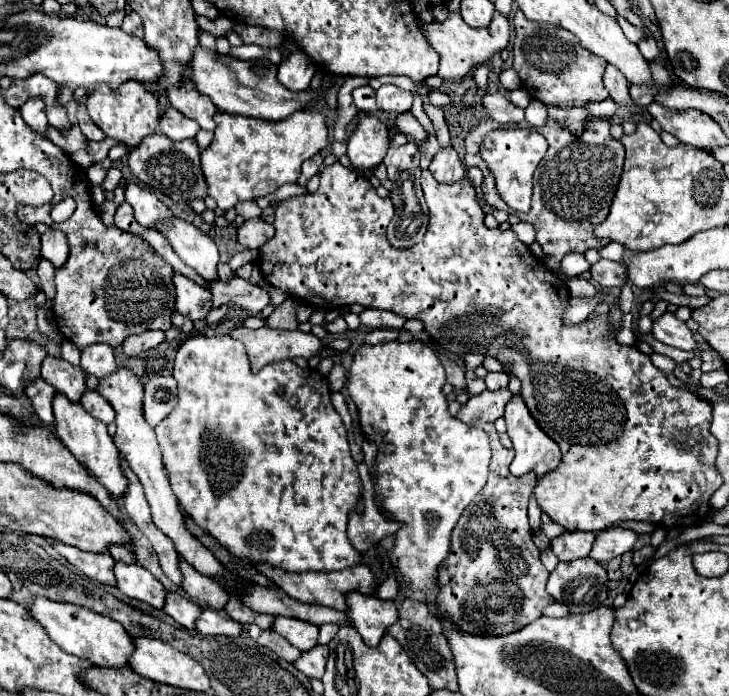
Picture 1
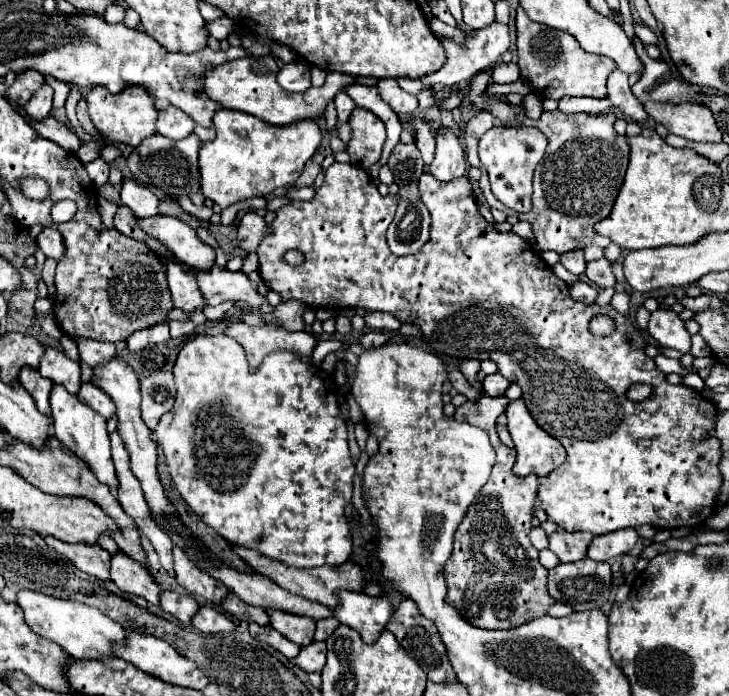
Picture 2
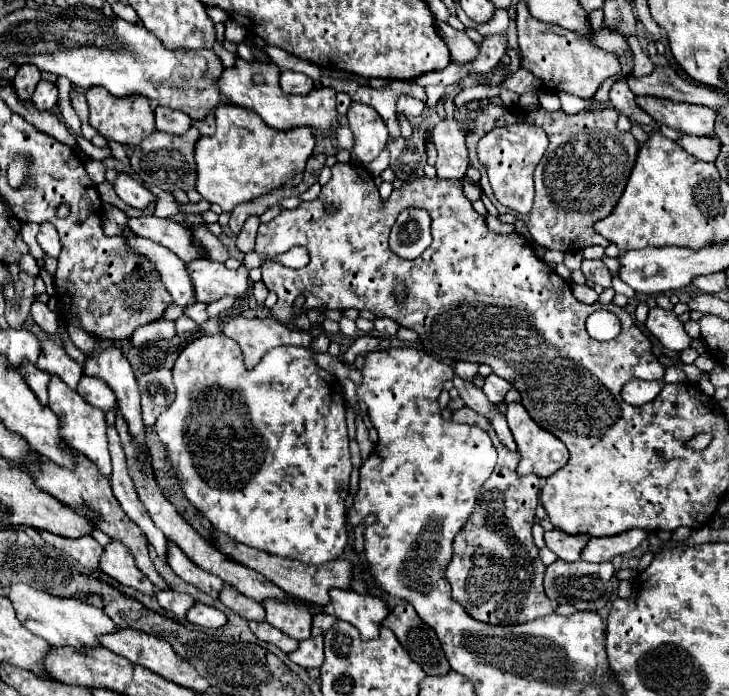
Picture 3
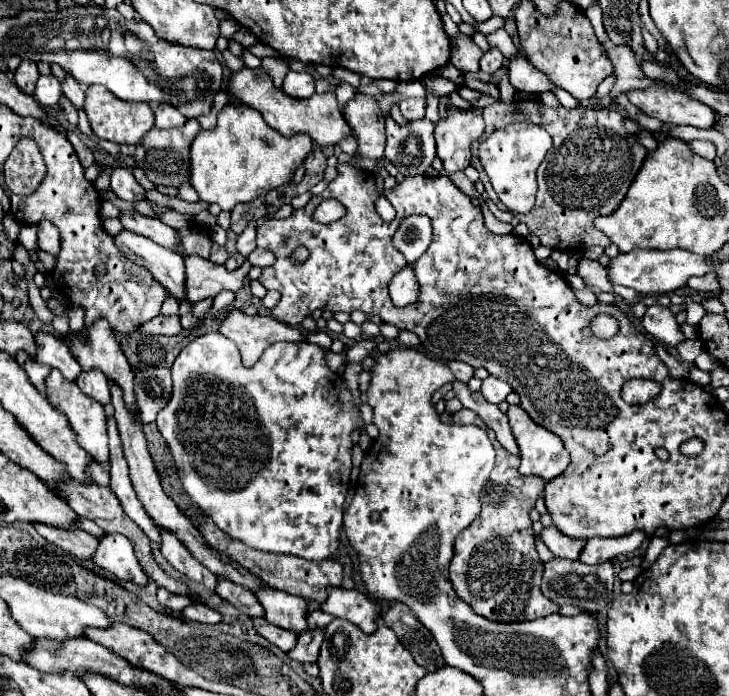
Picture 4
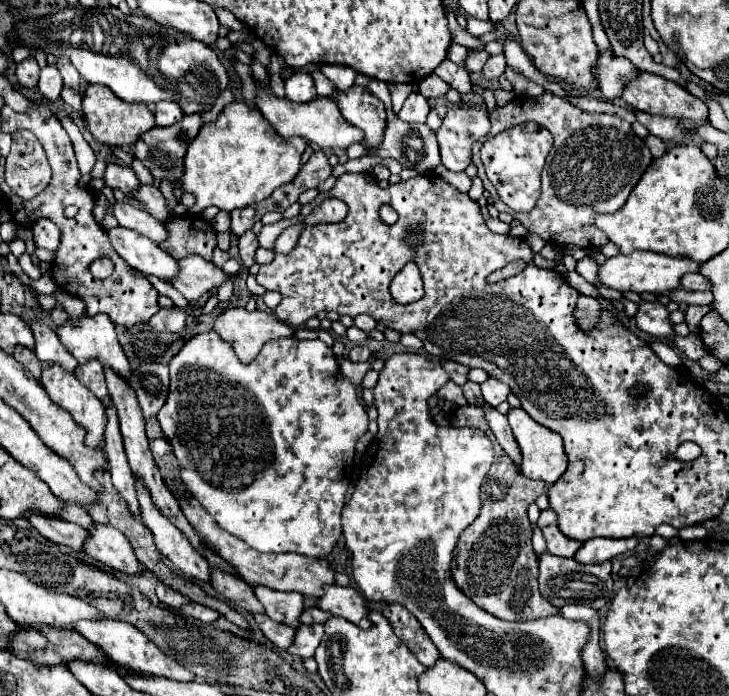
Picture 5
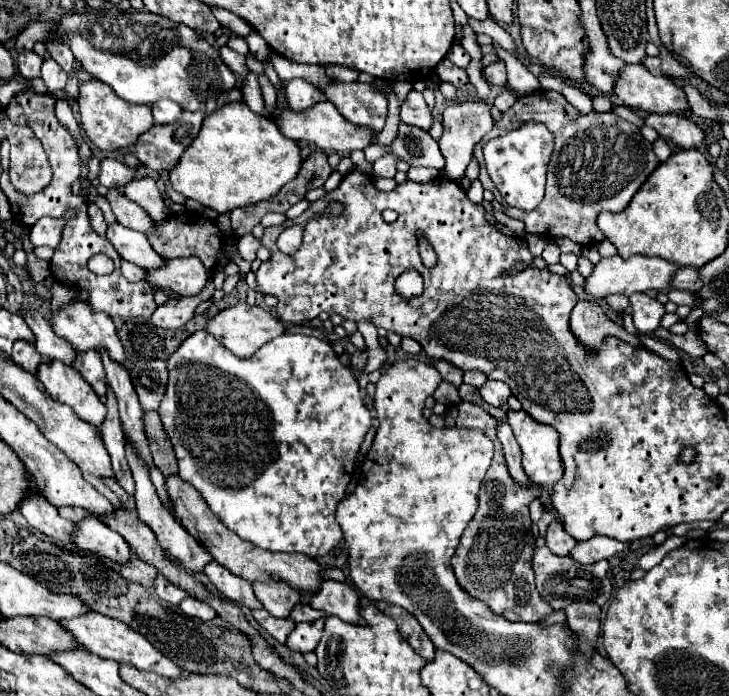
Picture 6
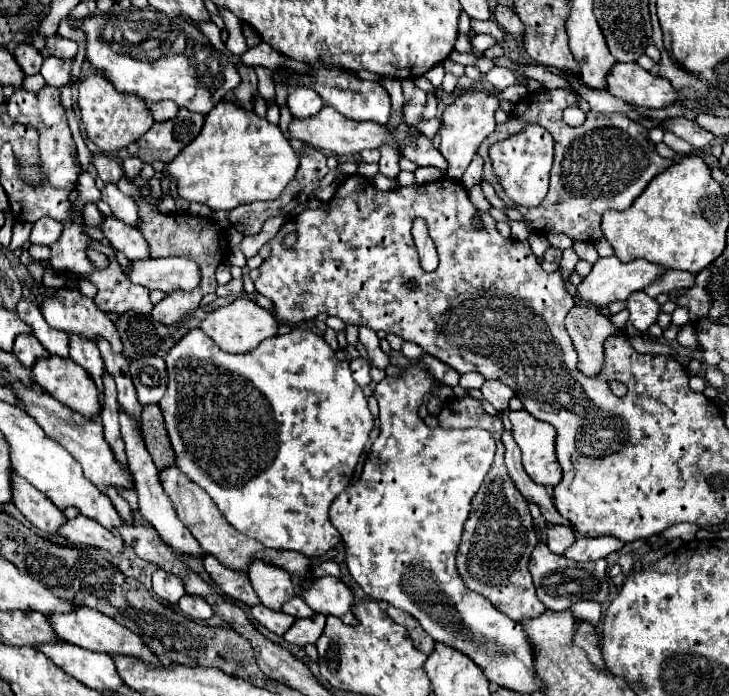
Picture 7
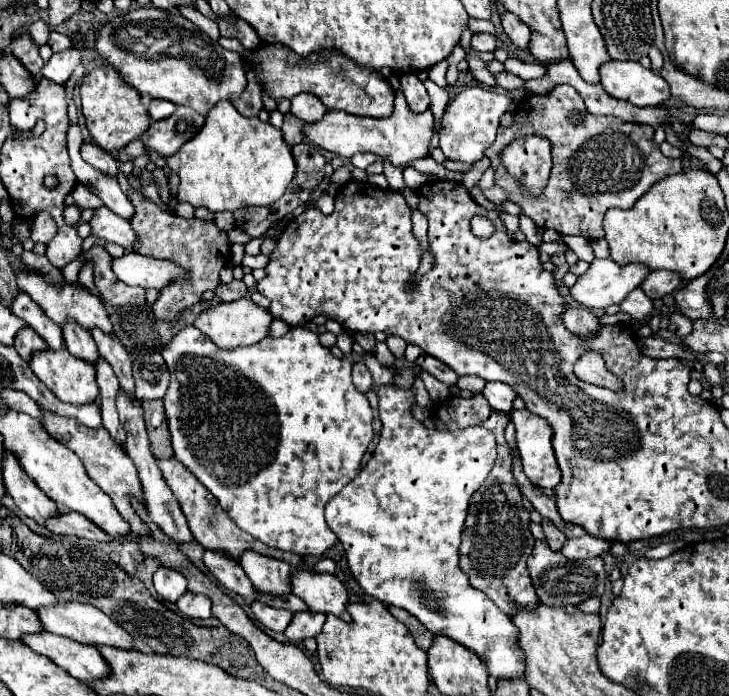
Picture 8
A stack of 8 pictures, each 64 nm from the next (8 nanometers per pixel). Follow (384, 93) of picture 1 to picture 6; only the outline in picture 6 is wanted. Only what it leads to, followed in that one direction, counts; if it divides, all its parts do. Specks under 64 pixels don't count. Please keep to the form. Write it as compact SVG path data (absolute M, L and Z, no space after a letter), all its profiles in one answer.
M412 90L408 94L408 98L404 100L402 110L400 110L400 120L404 124L412 124L412 126L430 130L430 126L432 126L432 114L430 114L430 108L428 108L422 92Z

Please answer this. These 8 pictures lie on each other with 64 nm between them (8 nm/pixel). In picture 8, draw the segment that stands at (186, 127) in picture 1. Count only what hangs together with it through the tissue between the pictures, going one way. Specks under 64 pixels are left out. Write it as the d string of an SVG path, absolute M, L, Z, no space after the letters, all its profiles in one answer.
M150 100L148 102L148 114L152 120L164 120L166 116L172 116L174 110L176 110L176 104L172 104L168 100Z

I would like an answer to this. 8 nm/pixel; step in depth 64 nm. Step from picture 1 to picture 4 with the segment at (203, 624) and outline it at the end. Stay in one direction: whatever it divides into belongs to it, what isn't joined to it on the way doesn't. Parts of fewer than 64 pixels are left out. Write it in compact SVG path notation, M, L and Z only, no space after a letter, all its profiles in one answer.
M202 602L190 604L188 608L184 608L182 614L184 614L184 618L194 620L194 622L200 622L200 624L220 624L220 622L222 622L220 612L212 610L210 606L206 606L206 604L202 604Z

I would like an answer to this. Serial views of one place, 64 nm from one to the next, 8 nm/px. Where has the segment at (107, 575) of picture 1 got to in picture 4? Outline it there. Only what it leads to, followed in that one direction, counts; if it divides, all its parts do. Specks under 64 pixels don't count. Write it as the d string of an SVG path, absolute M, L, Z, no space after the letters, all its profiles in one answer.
M36 524L36 530L40 536L44 536L50 544L64 548L66 552L70 552L72 556L76 556L78 560L92 560L92 556L96 554L96 544L98 540L76 528L76 530L60 530L60 528L48 528L44 524Z

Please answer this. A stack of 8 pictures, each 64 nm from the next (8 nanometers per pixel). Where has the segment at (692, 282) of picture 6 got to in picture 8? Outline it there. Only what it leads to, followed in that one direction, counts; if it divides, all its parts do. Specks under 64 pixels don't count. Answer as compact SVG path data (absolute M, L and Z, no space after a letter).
M654 270L642 282L642 290L646 292L648 298L656 300L656 298L664 298L666 294L676 292L682 284L684 282L680 280L680 276L676 276L676 272L660 272L660 270Z

